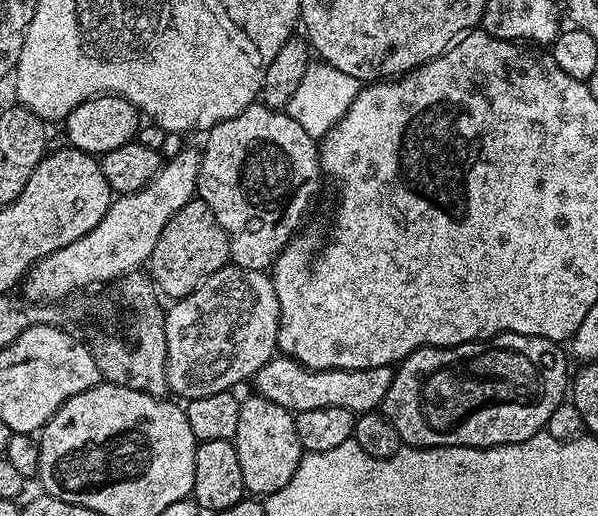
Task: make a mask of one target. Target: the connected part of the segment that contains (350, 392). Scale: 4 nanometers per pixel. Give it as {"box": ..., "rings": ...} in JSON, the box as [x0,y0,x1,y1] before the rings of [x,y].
{"box":[253,357,393,413],"rings":[[[274,357],[253,376],[256,394],[296,413],[307,409],[347,409],[354,413],[377,411],[393,380],[393,367],[313,371],[288,357]]]}

